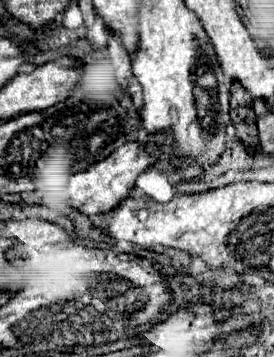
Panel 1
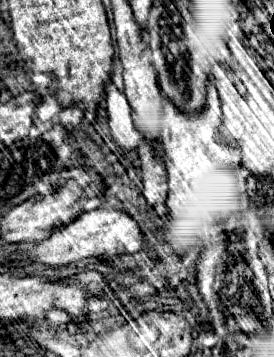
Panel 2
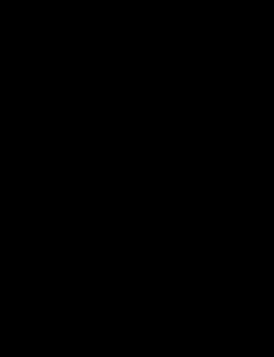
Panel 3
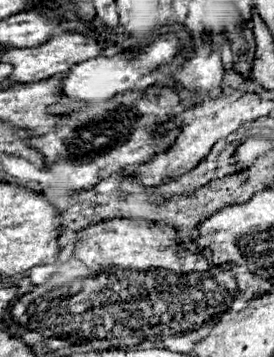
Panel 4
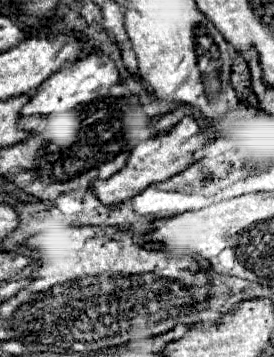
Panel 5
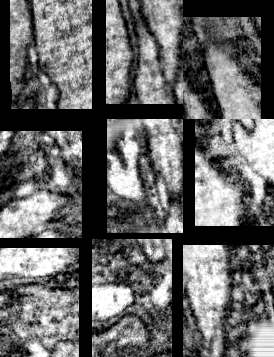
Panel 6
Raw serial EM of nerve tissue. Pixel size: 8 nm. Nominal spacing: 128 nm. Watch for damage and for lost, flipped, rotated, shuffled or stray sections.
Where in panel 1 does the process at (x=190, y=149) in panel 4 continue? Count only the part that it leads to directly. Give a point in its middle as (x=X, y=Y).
(x=97, y=190)

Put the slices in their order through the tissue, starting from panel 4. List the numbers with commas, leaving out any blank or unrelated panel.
4, 5, 1, 2, 6

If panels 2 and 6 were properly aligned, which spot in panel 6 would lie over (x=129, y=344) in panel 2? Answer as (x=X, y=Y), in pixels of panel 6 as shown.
(x=114, y=342)

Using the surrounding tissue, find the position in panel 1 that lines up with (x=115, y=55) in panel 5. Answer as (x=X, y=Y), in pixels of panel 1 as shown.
(x=106, y=51)

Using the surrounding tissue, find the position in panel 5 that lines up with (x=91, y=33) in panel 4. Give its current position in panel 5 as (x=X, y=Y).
(x=93, y=23)

